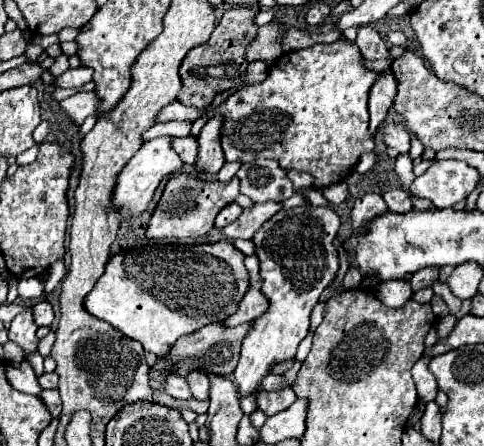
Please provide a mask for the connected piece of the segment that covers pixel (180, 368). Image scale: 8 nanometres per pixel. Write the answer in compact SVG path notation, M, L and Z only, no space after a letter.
M210 324L204 326L192 334L186 334L170 346L170 352L166 356L160 356L150 366L150 388L152 392L164 392L164 374L174 372L182 378L186 378L190 372L200 370L204 374L216 374L216 376L230 376L234 372L234 366L238 364L238 346L242 344L242 334L250 330L250 324L240 324L234 328L224 328L222 324Z

